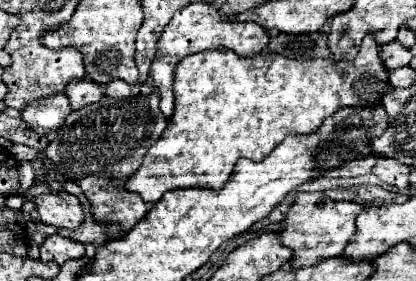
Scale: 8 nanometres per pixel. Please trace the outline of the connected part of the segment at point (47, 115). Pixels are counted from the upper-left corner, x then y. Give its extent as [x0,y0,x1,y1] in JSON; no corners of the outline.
[22,94,70,136]

